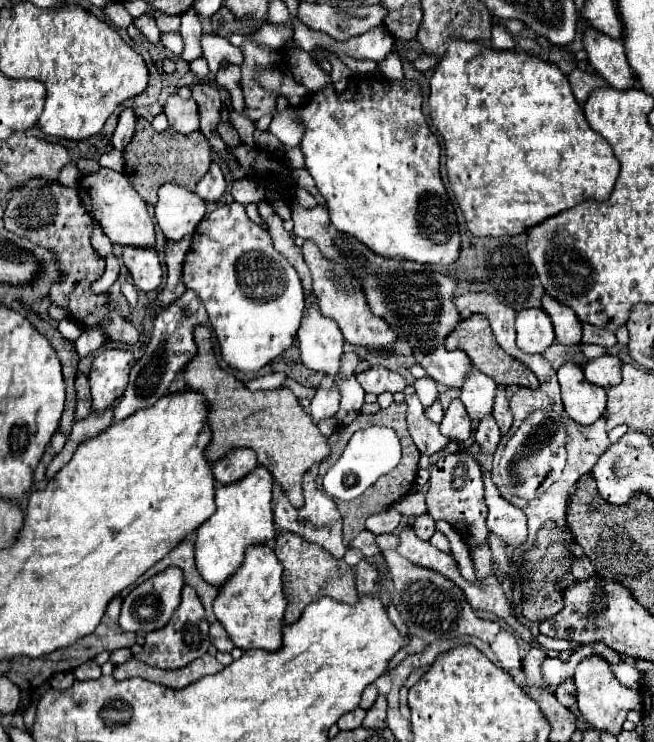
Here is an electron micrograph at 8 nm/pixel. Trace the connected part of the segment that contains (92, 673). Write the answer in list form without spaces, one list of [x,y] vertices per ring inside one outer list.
[[[85,662],[75,670],[75,678],[89,680],[89,678],[101,678],[101,666],[97,662]]]

